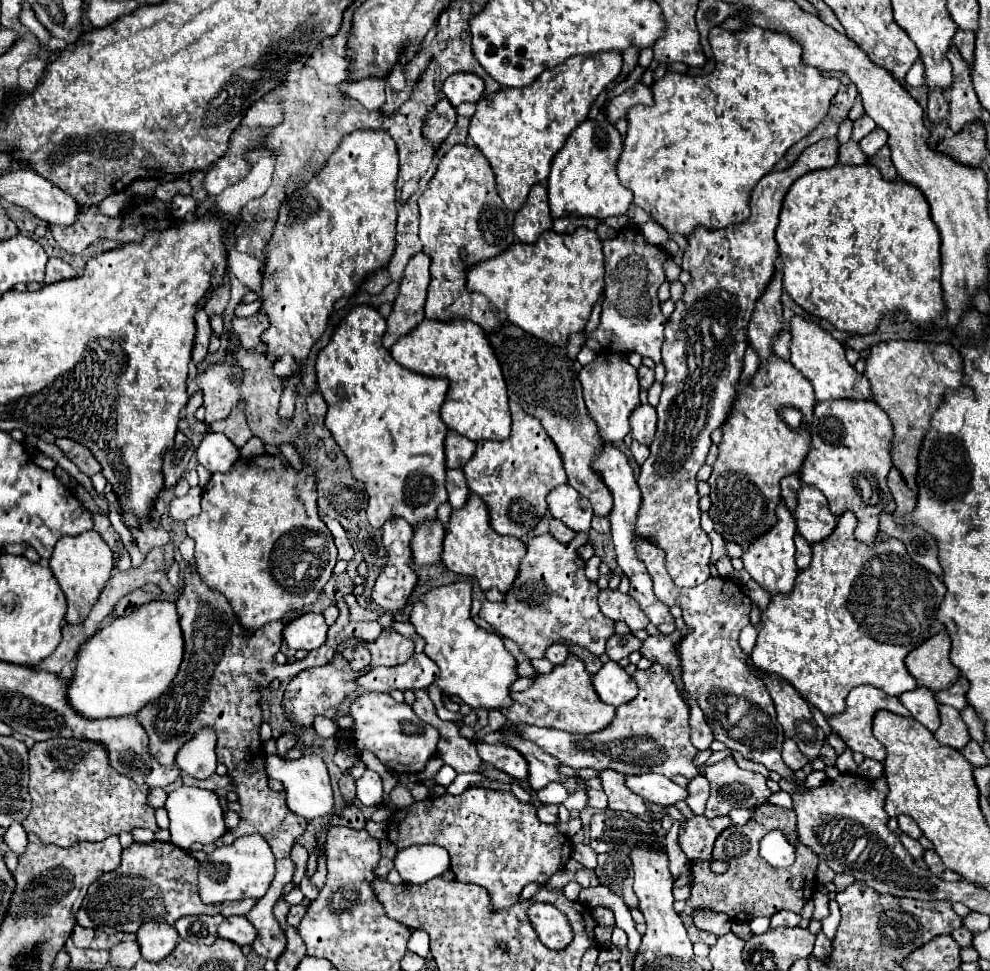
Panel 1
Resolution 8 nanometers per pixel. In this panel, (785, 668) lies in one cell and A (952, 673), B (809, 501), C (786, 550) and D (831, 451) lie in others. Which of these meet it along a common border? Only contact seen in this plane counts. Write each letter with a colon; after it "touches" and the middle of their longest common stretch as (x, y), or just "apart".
A: touches (913, 649)
B: touches (828, 535)
C: touches (791, 588)
D: touches (855, 528)

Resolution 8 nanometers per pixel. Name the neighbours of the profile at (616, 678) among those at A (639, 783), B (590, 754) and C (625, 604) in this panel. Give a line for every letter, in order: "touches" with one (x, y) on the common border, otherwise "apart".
A: apart
B: touches (636, 693)
C: apart

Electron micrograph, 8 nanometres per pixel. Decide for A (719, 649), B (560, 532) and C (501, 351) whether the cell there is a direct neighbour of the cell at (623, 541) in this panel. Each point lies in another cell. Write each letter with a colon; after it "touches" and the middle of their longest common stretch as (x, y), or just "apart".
A: touches (648, 574)
B: apart
C: touches (601, 480)

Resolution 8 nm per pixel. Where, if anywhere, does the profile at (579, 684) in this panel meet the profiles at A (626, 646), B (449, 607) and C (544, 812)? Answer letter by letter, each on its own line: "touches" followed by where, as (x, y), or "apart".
A: apart
B: touches (509, 704)
C: apart

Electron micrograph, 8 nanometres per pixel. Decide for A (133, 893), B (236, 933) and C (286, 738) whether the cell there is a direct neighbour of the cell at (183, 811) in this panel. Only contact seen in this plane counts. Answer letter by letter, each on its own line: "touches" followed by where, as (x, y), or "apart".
A: touches (177, 846)
B: apart
C: apart

